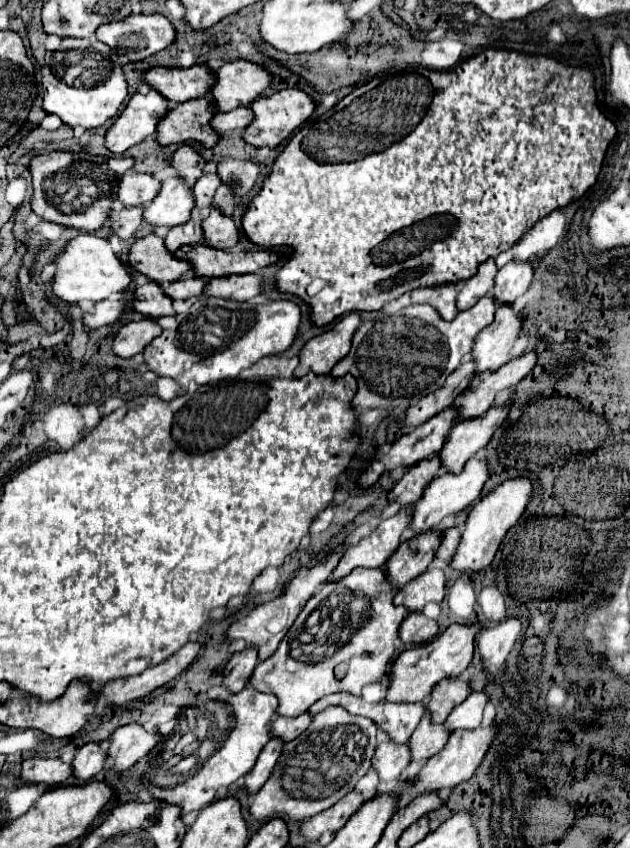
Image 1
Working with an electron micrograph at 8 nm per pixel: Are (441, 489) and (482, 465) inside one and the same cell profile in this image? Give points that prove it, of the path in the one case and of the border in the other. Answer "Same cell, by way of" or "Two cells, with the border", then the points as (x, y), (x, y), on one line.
Same cell, by way of (447, 485)

